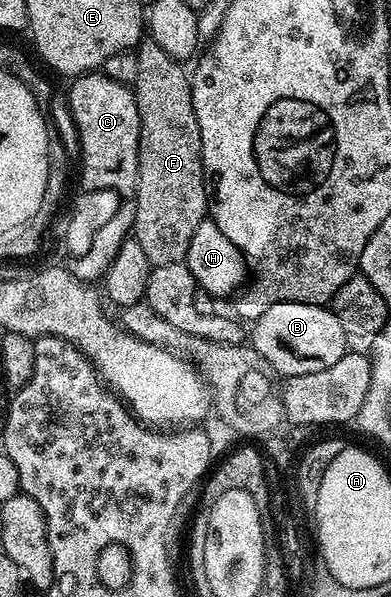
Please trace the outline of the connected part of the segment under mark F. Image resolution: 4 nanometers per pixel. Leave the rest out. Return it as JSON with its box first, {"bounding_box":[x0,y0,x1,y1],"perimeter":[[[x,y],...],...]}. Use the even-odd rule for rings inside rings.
{"bounding_box":[132,39,208,266],"perimeter":[[[149,39],[138,42],[136,52],[140,59],[140,75],[136,75],[136,83],[133,85],[136,107],[140,111],[140,147],[138,148],[138,182],[136,183],[136,215],[134,216],[134,227],[132,230],[133,240],[144,247],[144,255],[148,255],[151,266],[163,265],[164,263],[176,263],[185,261],[188,255],[188,243],[192,243],[192,235],[196,235],[196,227],[200,227],[202,221],[208,217],[208,202],[206,200],[206,177],[202,173],[202,148],[200,147],[200,123],[196,123],[196,111],[192,107],[192,91],[190,90],[191,78],[184,70],[183,62],[172,59],[168,51],[160,48],[160,43]]]}

